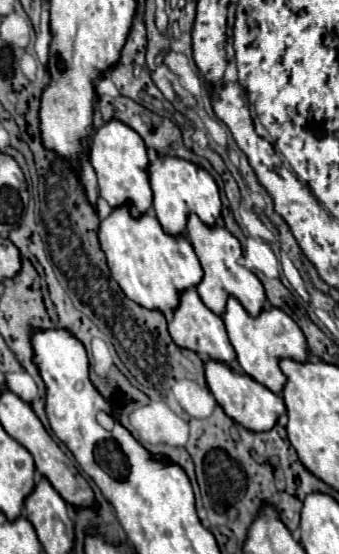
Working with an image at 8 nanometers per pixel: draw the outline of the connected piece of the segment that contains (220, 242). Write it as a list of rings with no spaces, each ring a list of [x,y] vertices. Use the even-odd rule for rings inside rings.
[[[195,213],[189,215],[187,219],[187,239],[191,241],[199,261],[201,261],[201,267],[205,271],[201,283],[197,285],[197,293],[199,297],[203,299],[203,303],[213,311],[213,313],[223,313],[225,309],[225,303],[227,303],[227,297],[237,297],[241,301],[241,305],[251,313],[251,315],[257,315],[263,307],[265,307],[265,291],[263,291],[263,285],[259,281],[259,277],[249,271],[245,265],[239,263],[243,251],[241,251],[241,243],[239,239],[229,233],[225,227],[209,227],[205,225]]]

